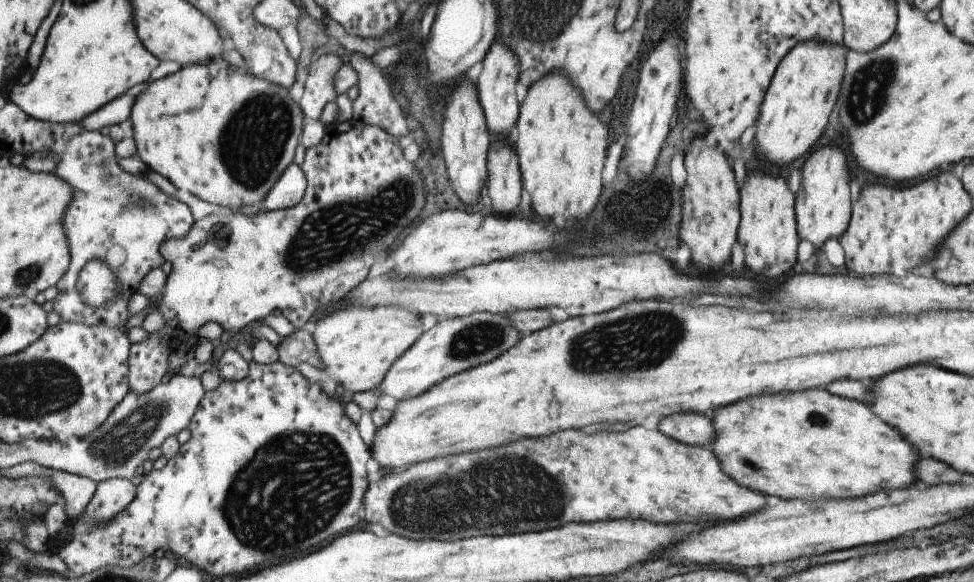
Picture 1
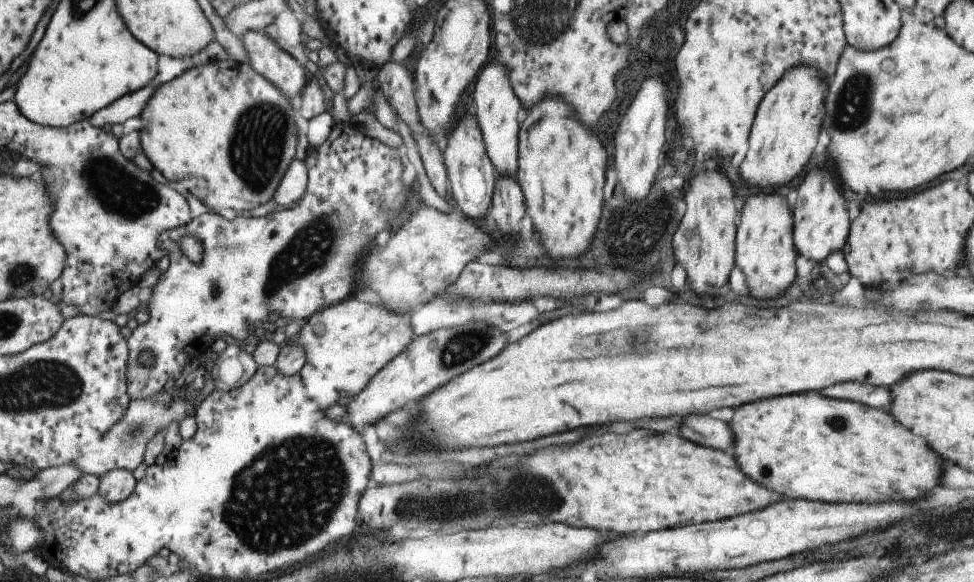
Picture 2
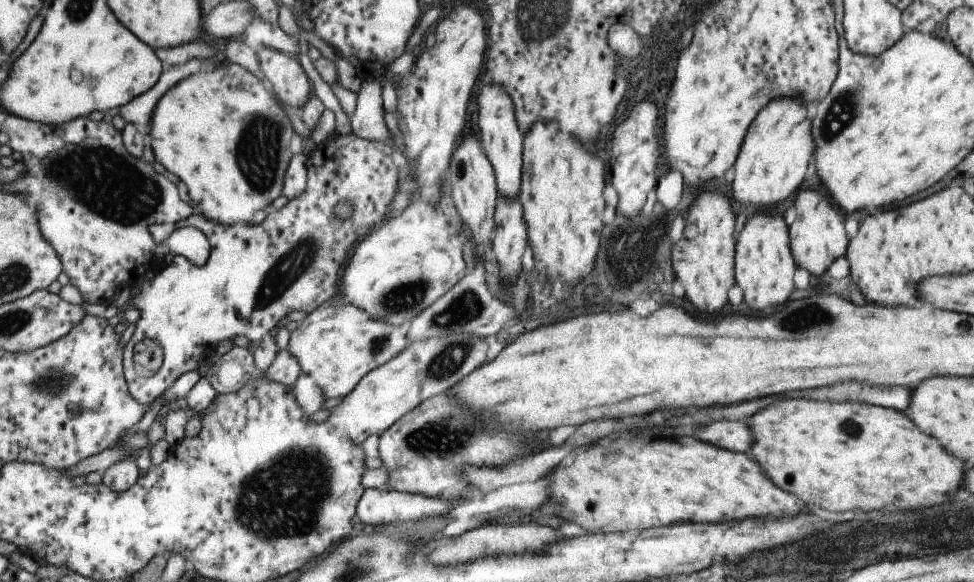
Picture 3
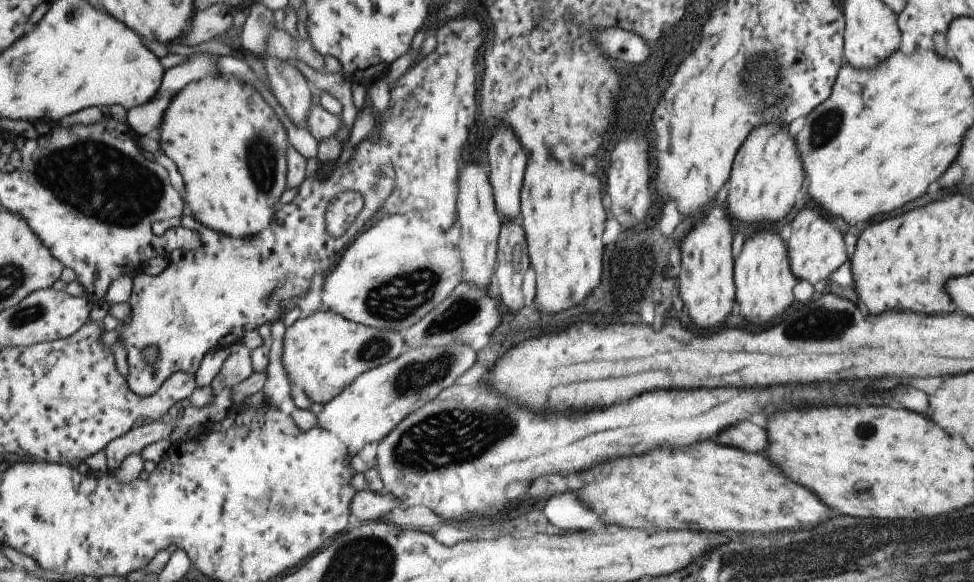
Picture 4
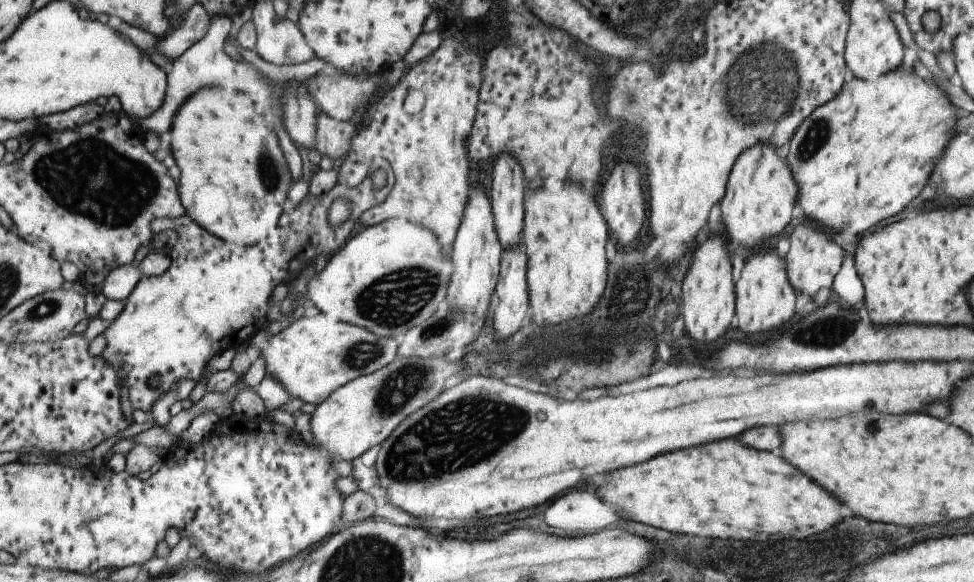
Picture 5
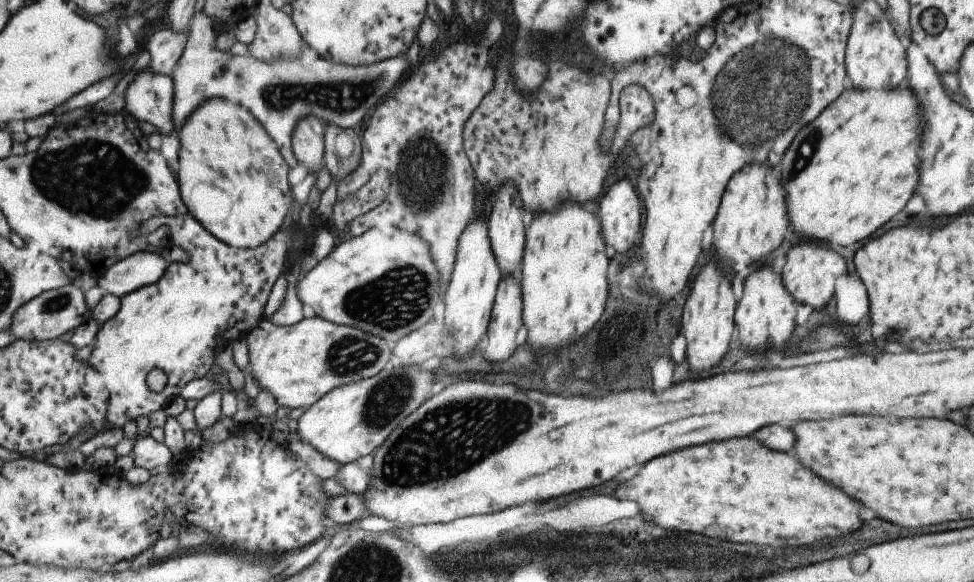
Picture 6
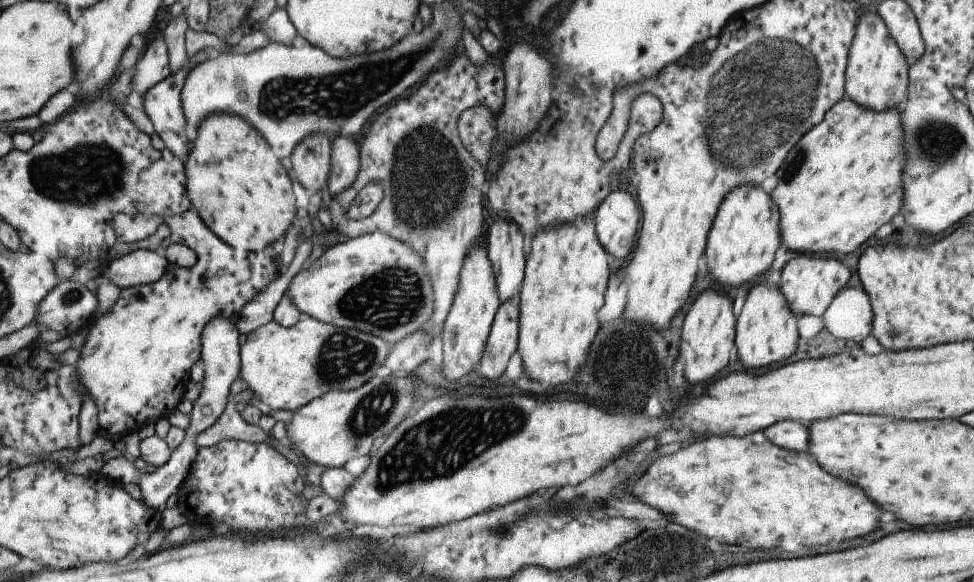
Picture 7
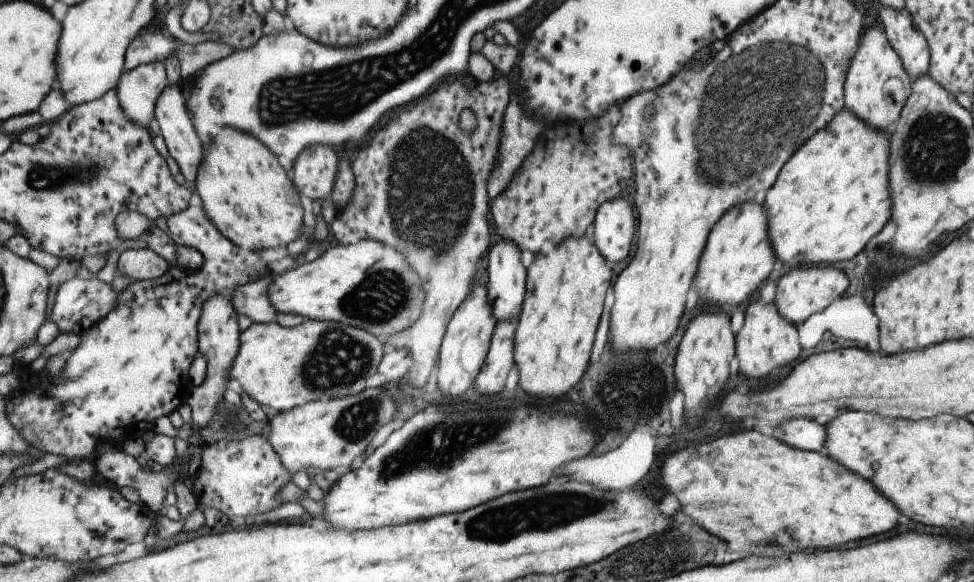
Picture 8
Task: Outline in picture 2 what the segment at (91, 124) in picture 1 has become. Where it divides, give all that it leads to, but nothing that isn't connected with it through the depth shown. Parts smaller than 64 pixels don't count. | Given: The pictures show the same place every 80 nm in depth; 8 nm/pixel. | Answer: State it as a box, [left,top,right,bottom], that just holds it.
[89,82,160,127]

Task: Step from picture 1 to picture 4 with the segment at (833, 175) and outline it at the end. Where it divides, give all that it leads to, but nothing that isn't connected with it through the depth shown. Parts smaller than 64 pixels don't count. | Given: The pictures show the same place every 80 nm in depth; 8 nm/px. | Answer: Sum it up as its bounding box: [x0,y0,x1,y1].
[784,204,845,288]

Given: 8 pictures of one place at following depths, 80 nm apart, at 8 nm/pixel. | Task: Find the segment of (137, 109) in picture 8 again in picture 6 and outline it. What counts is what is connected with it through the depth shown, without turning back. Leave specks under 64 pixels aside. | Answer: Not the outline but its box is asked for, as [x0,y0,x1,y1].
[146,28,189,75]

